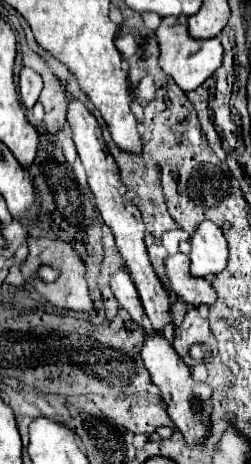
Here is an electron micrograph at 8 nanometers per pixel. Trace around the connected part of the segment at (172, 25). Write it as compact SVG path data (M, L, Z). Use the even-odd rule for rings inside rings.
M164 17L162 25L156 29L158 45L160 45L160 67L164 73L170 73L170 77L176 81L176 85L188 93L200 87L220 65L222 65L222 45L220 39L208 39L208 41L194 41L188 33L186 17Z

